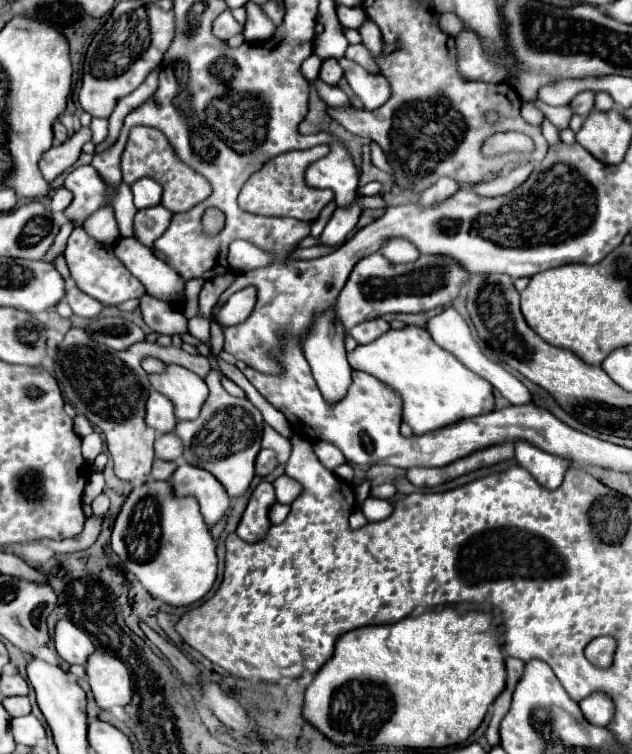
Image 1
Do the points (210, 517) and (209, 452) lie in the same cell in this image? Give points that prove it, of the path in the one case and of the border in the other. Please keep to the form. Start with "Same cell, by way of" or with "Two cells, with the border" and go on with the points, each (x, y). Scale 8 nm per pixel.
Two cells, with the border (182, 461), (209, 471), (222, 483), (226, 488), (226, 493), (233, 499)

